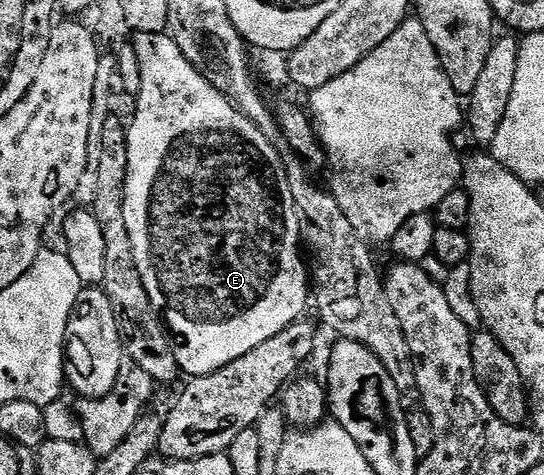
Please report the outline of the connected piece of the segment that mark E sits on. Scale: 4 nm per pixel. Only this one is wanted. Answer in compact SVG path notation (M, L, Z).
M139 32L132 38L134 40L131 41L131 47L137 55L142 88L135 97L137 117L134 118L133 125L130 123L127 128L129 149L123 222L127 222L127 234L131 238L131 250L135 254L135 266L143 278L143 286L147 286L147 294L154 308L163 310L163 323L175 337L173 353L178 369L184 375L186 372L186 377L189 378L206 376L215 370L223 370L223 366L235 362L235 358L243 358L243 354L251 354L255 346L263 346L267 338L275 338L279 330L287 330L287 326L302 319L304 312L301 311L304 310L305 303L310 303L311 300L311 276L303 259L301 235L297 230L295 198L291 194L289 175L276 146L257 131L255 122L241 115L240 110L233 106L232 100L227 99L214 84L201 76L200 70L186 58L183 50L179 50L172 35Z

